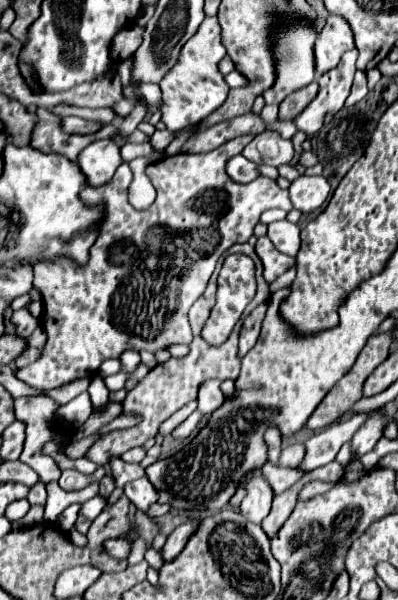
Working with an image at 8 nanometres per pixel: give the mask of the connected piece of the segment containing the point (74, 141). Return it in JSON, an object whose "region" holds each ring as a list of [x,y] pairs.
{"region":[[[38,107],[36,109],[38,115],[38,123],[32,131],[30,137],[30,147],[38,149],[38,151],[46,151],[46,153],[62,153],[66,155],[70,161],[78,159],[78,153],[90,145],[96,139],[102,137],[114,137],[120,133],[120,126],[116,121],[104,125],[100,133],[96,135],[68,135],[62,131],[62,117],[54,115],[50,109]]]}

